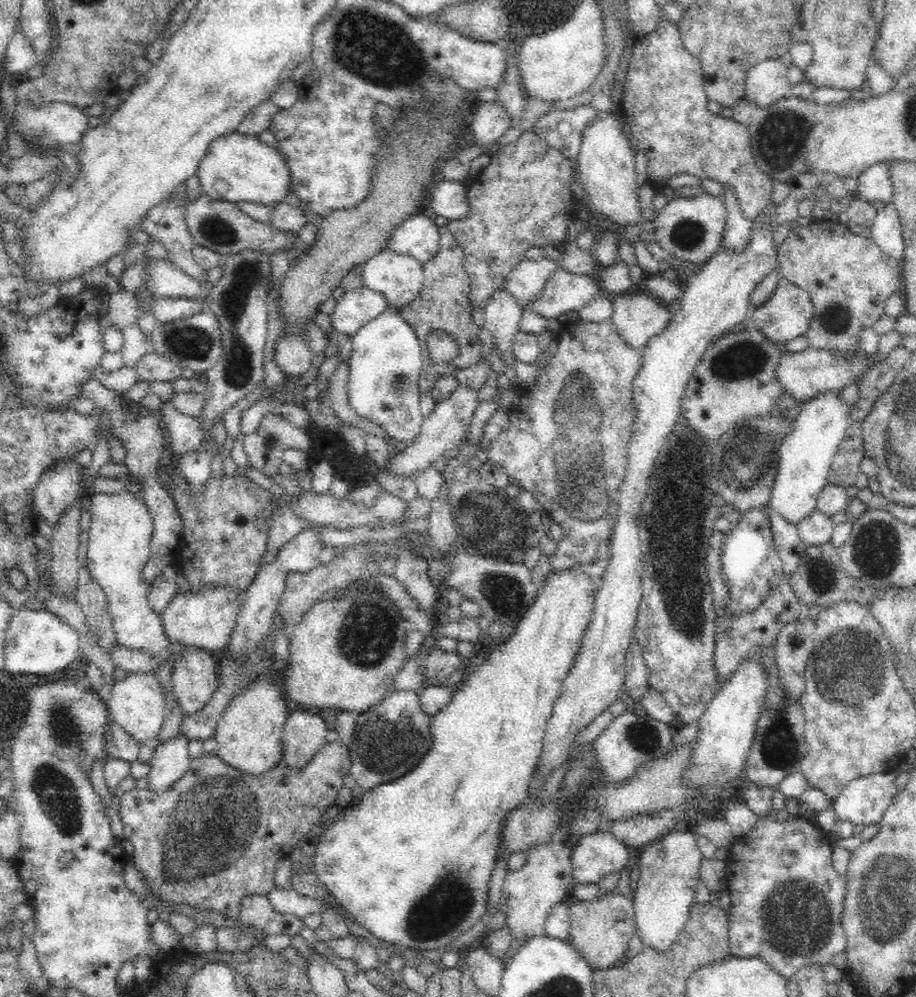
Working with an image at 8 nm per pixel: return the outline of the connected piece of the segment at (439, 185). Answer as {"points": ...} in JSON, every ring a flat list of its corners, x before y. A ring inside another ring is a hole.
{"points":[[442,177,436,182,432,192,432,212,439,222,466,220,470,216,470,203,464,182,452,182]]}

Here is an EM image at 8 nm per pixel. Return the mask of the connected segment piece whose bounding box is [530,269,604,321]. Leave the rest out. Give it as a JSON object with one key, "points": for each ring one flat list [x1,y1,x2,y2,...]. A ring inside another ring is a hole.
{"points":[[556,269,552,278,546,282,544,294,532,304,530,310,548,321,558,319,561,314,570,310,580,312,603,293,597,277,570,274,564,269]]}

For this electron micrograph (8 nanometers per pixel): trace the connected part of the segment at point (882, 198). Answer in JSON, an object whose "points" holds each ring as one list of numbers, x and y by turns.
{"points":[[878,162,856,178,856,190,848,194,849,200,863,200,870,204,874,202,889,202,892,196,892,185,888,174,890,162]]}

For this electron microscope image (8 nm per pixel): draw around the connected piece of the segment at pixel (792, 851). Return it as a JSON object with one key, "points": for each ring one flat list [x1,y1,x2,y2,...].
{"points":[[767,816,759,818,757,826,753,832,744,836,734,843,729,848,729,854,726,859,726,879,728,881,727,888,729,897,733,904,731,915,729,915,729,948,731,954,735,958,758,958,766,963,772,970,782,975,788,981,792,981,796,973,801,968,806,966,828,966,832,964,832,960,845,952,847,944,845,930,842,926,842,914,844,904,846,902,847,881,845,876,841,876,834,868,833,844,829,836,812,822,807,819,798,817,790,818,786,823,778,823]]}

